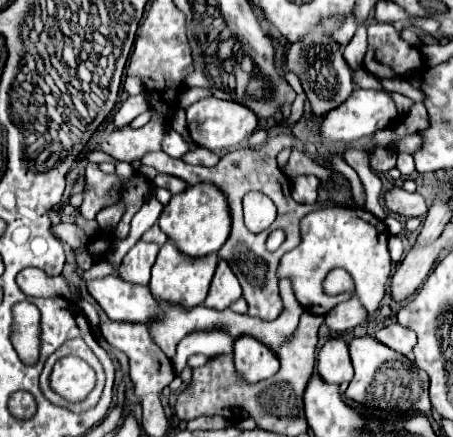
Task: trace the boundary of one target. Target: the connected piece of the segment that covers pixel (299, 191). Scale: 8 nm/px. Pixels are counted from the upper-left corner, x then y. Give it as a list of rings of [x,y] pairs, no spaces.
[[[297,176],[291,180],[293,198],[299,204],[314,204],[317,201],[321,182],[315,176]]]

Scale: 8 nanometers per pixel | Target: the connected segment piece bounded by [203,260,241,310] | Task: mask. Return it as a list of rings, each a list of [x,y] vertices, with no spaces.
[[[219,260],[215,276],[213,276],[213,282],[211,282],[211,290],[209,290],[209,294],[207,294],[203,304],[213,308],[213,310],[225,310],[237,298],[241,298],[239,280],[235,278],[235,274],[227,266],[227,262]]]

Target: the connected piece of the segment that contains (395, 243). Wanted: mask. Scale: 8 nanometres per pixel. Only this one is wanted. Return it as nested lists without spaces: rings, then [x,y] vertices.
[[[390,236],[388,239],[388,250],[393,264],[398,264],[402,258],[403,254],[403,244],[398,236]]]

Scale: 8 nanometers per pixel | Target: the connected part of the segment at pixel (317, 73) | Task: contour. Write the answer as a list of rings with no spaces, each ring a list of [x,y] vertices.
[[[325,18],[325,22],[321,22],[301,42],[289,44],[285,56],[285,68],[299,76],[299,82],[307,94],[307,100],[311,104],[311,118],[325,116],[331,108],[345,102],[353,92],[351,68],[343,58],[343,48],[331,40],[331,32],[337,30],[337,26],[341,26],[341,18]]]

